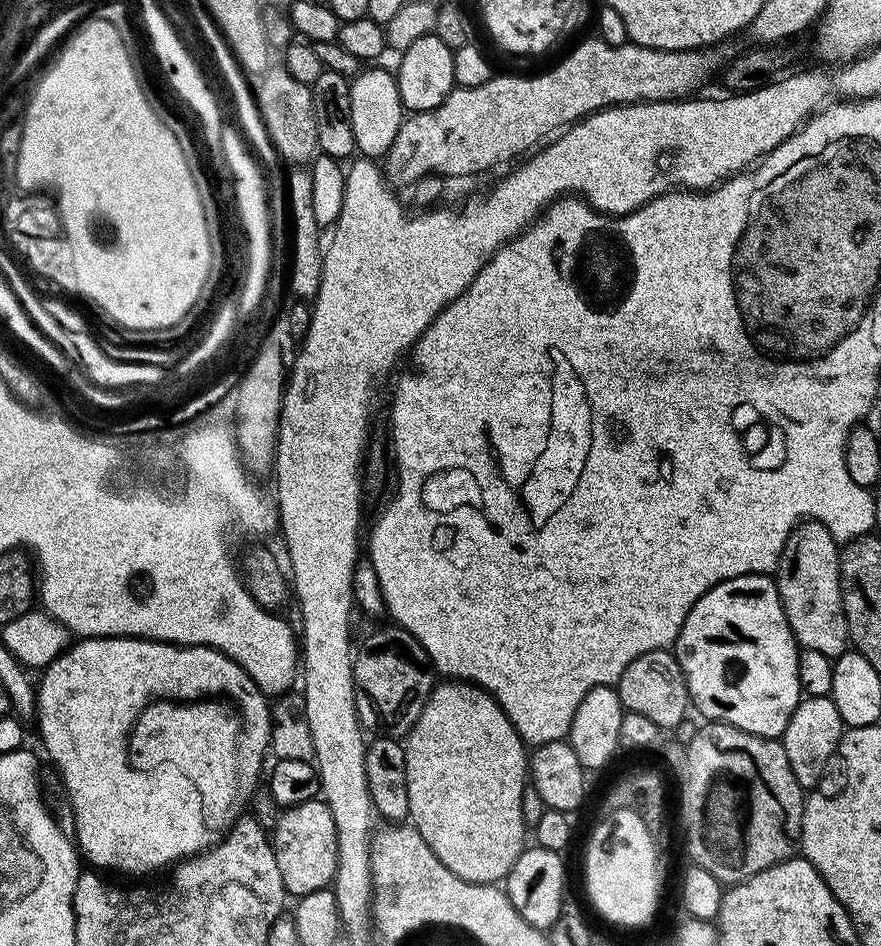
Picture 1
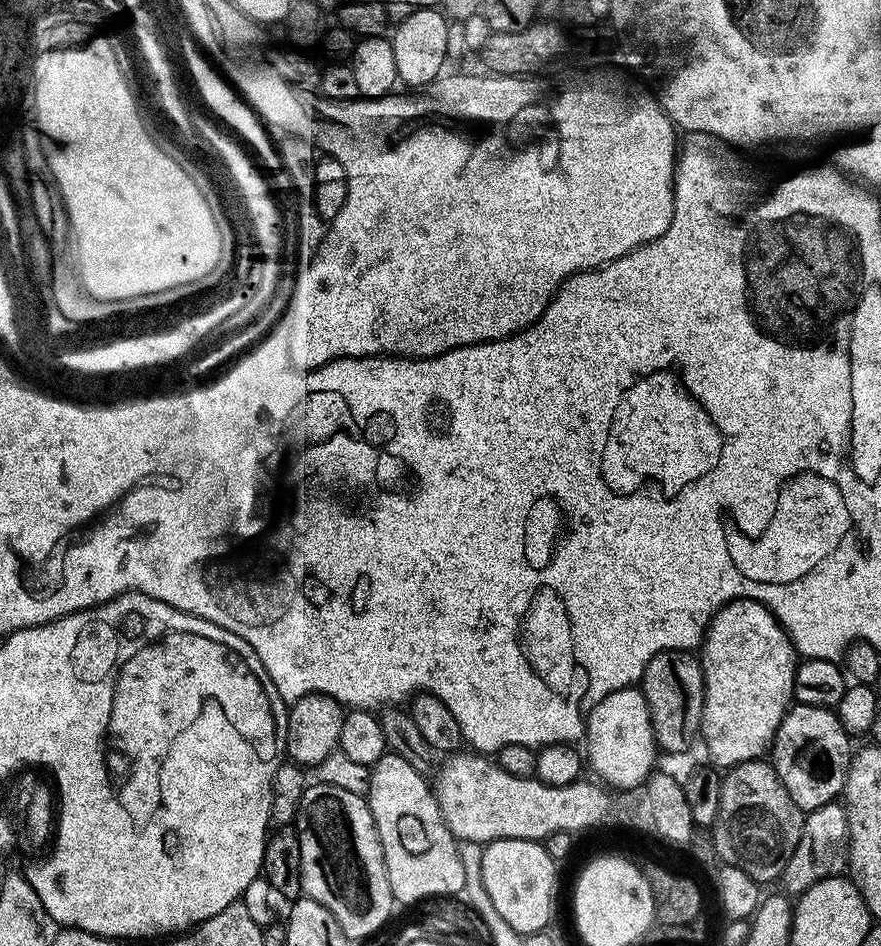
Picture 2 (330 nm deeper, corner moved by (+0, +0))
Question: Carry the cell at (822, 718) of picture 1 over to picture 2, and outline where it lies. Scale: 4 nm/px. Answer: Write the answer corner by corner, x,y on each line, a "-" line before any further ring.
793,703
784,713
776,731
776,739
770,745
770,763
776,769
782,786
786,786
790,798
794,798
796,805
805,814
826,806
843,793
844,783
848,780
848,768
854,755
851,742
853,743
850,733
842,726
839,715
833,709

